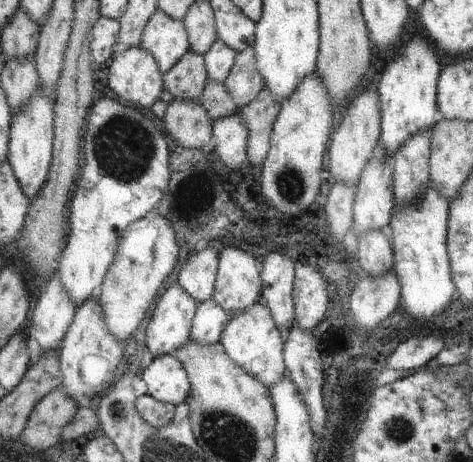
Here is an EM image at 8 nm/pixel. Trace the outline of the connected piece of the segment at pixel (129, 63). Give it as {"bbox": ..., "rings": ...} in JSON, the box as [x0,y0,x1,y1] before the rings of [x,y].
{"bbox":[108,46,165,110],"rings":[[[141,46],[129,47],[117,57],[112,58],[108,71],[108,85],[113,92],[121,99],[125,99],[130,105],[149,110],[163,95],[165,73],[160,68],[156,57]]]}

